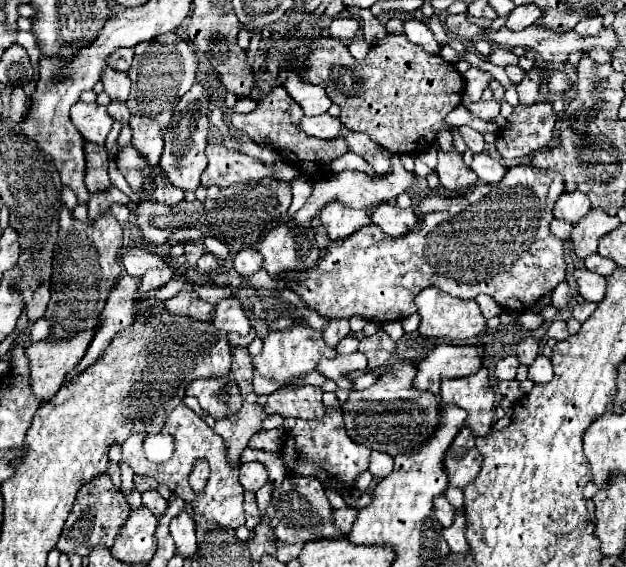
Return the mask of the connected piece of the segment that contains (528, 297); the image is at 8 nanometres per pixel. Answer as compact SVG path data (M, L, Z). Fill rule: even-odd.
M529 160L511 166L505 178L497 184L475 184L465 194L445 196L445 194L427 194L419 202L419 220L417 226L403 236L385 236L375 224L359 228L355 234L345 240L331 242L329 252L313 266L313 270L291 270L283 276L271 276L265 268L259 268L249 278L241 278L239 272L229 270L223 274L201 274L195 268L179 268L181 276L189 282L181 282L171 278L163 288L141 294L137 304L139 308L149 308L151 304L165 302L175 296L175 292L189 286L227 286L231 290L255 288L255 290L293 290L305 302L307 308L315 310L323 318L351 318L363 316L369 322L391 322L407 318L415 312L415 296L429 286L437 286L443 292L471 300L479 294L489 294L497 300L497 304L505 306L505 310L527 312L531 306L549 290L565 280L565 258L563 258L563 242L549 230L553 220L553 204L557 196L565 192L563 176L551 170L539 170Z

